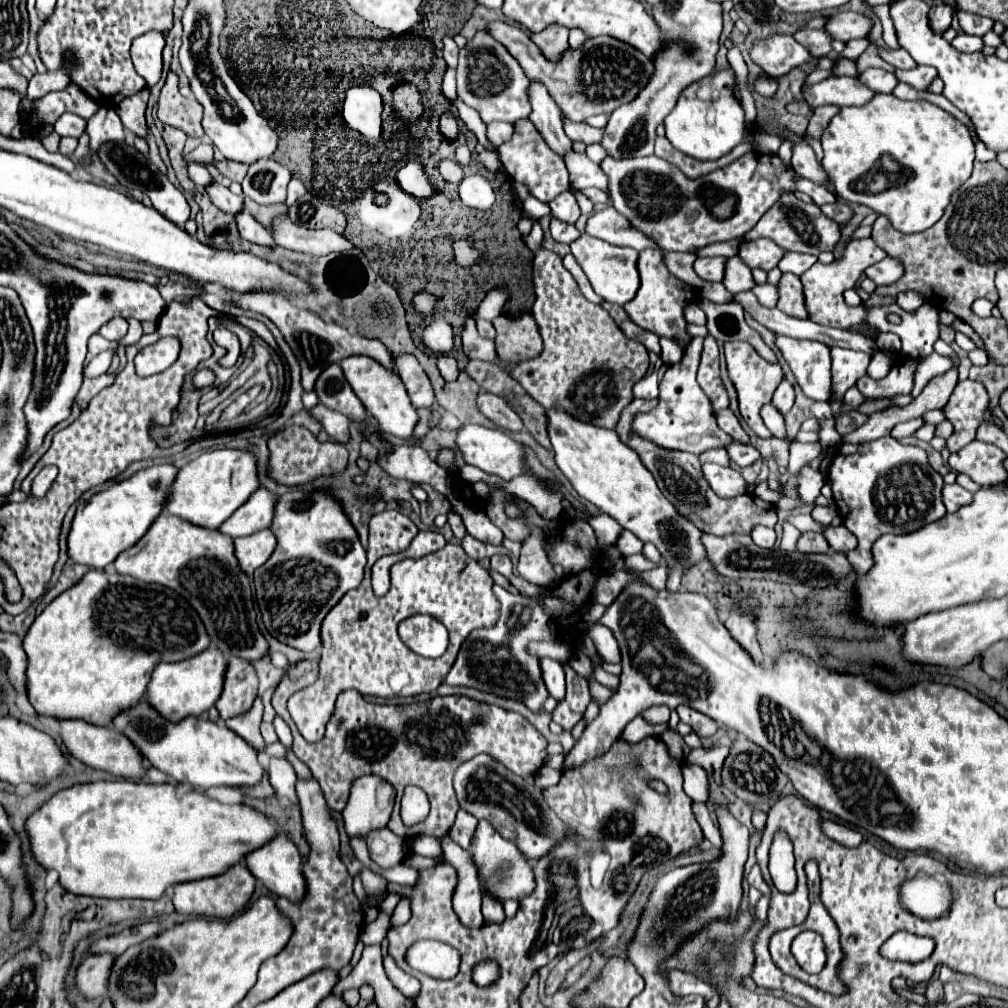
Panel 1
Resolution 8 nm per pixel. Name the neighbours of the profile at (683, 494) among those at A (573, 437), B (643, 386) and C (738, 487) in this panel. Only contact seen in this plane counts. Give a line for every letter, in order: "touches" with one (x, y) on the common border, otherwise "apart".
A: touches (656, 482)
B: touches (645, 398)
C: touches (712, 488)

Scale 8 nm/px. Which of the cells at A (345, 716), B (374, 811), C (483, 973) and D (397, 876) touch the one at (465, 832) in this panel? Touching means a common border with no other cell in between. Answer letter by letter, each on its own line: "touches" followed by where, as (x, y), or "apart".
A: touches (454, 821)
B: apart
C: apart
D: apart

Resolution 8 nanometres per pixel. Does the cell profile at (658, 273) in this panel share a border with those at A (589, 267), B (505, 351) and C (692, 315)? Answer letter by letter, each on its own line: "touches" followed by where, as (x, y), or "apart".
A: touches (639, 280)
B: apart
C: touches (684, 308)

